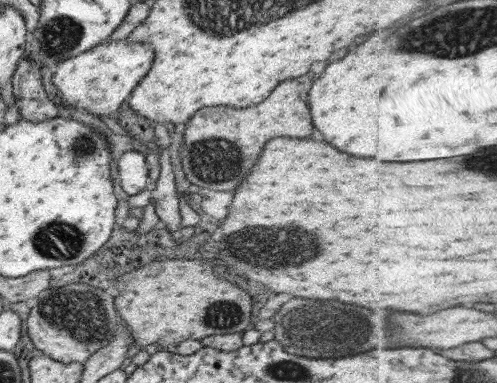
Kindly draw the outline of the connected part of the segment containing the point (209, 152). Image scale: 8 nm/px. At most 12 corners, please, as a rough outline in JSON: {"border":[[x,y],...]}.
{"border":[[298,82],[184,123],[190,183],[230,190],[276,136],[312,132]]}

